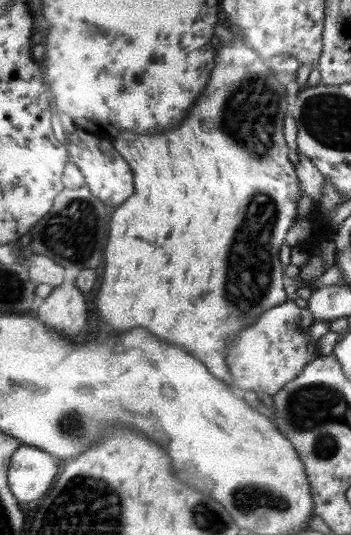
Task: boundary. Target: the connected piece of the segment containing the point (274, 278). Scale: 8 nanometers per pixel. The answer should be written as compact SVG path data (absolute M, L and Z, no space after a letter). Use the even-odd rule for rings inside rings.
M235 35L234 41L230 45L223 46L222 49L216 50L216 67L212 69L212 75L208 79L207 84L205 85L203 93L200 95L200 99L194 103L194 107L190 109L190 117L186 121L182 121L180 125L175 125L174 127L168 128L168 131L164 133L154 133L154 135L134 135L134 133L124 132L119 133L114 139L112 139L113 146L116 148L116 151L126 160L126 163L130 166L132 171L132 177L134 179L134 193L132 197L128 197L128 201L124 201L122 205L114 207L114 215L110 219L110 235L108 235L108 245L106 245L106 267L104 267L104 281L102 281L102 287L98 289L98 294L96 295L96 309L99 315L102 315L102 318L110 327L112 331L110 334L118 335L120 332L128 332L128 329L132 327L144 327L148 329L152 335L156 335L160 341L166 341L167 344L175 345L177 348L183 349L188 355L195 357L198 361L202 361L208 371L214 376L217 377L220 381L223 381L228 387L234 388L233 379L228 369L228 364L226 361L227 356L227 347L231 342L231 339L235 336L236 332L240 330L249 328L260 315L264 314L268 309L274 307L275 305L280 305L287 300L286 292L284 292L284 287L287 283L287 279L283 276L284 265L282 265L279 253L282 247L282 244L286 243L286 233L288 233L288 228L298 220L298 215L296 212L296 206L298 205L298 200L300 199L300 188L298 187L298 177L295 171L295 165L290 162L288 159L288 146L285 142L285 135L283 134L283 124L285 123L285 115L287 112L287 98L286 98L286 88L283 84L280 83L280 80L277 80L272 71L264 65L264 61L260 59L260 56L256 55L254 49L250 49L248 45L245 44L243 37L241 35ZM190 141L196 141L194 147L190 149Z

